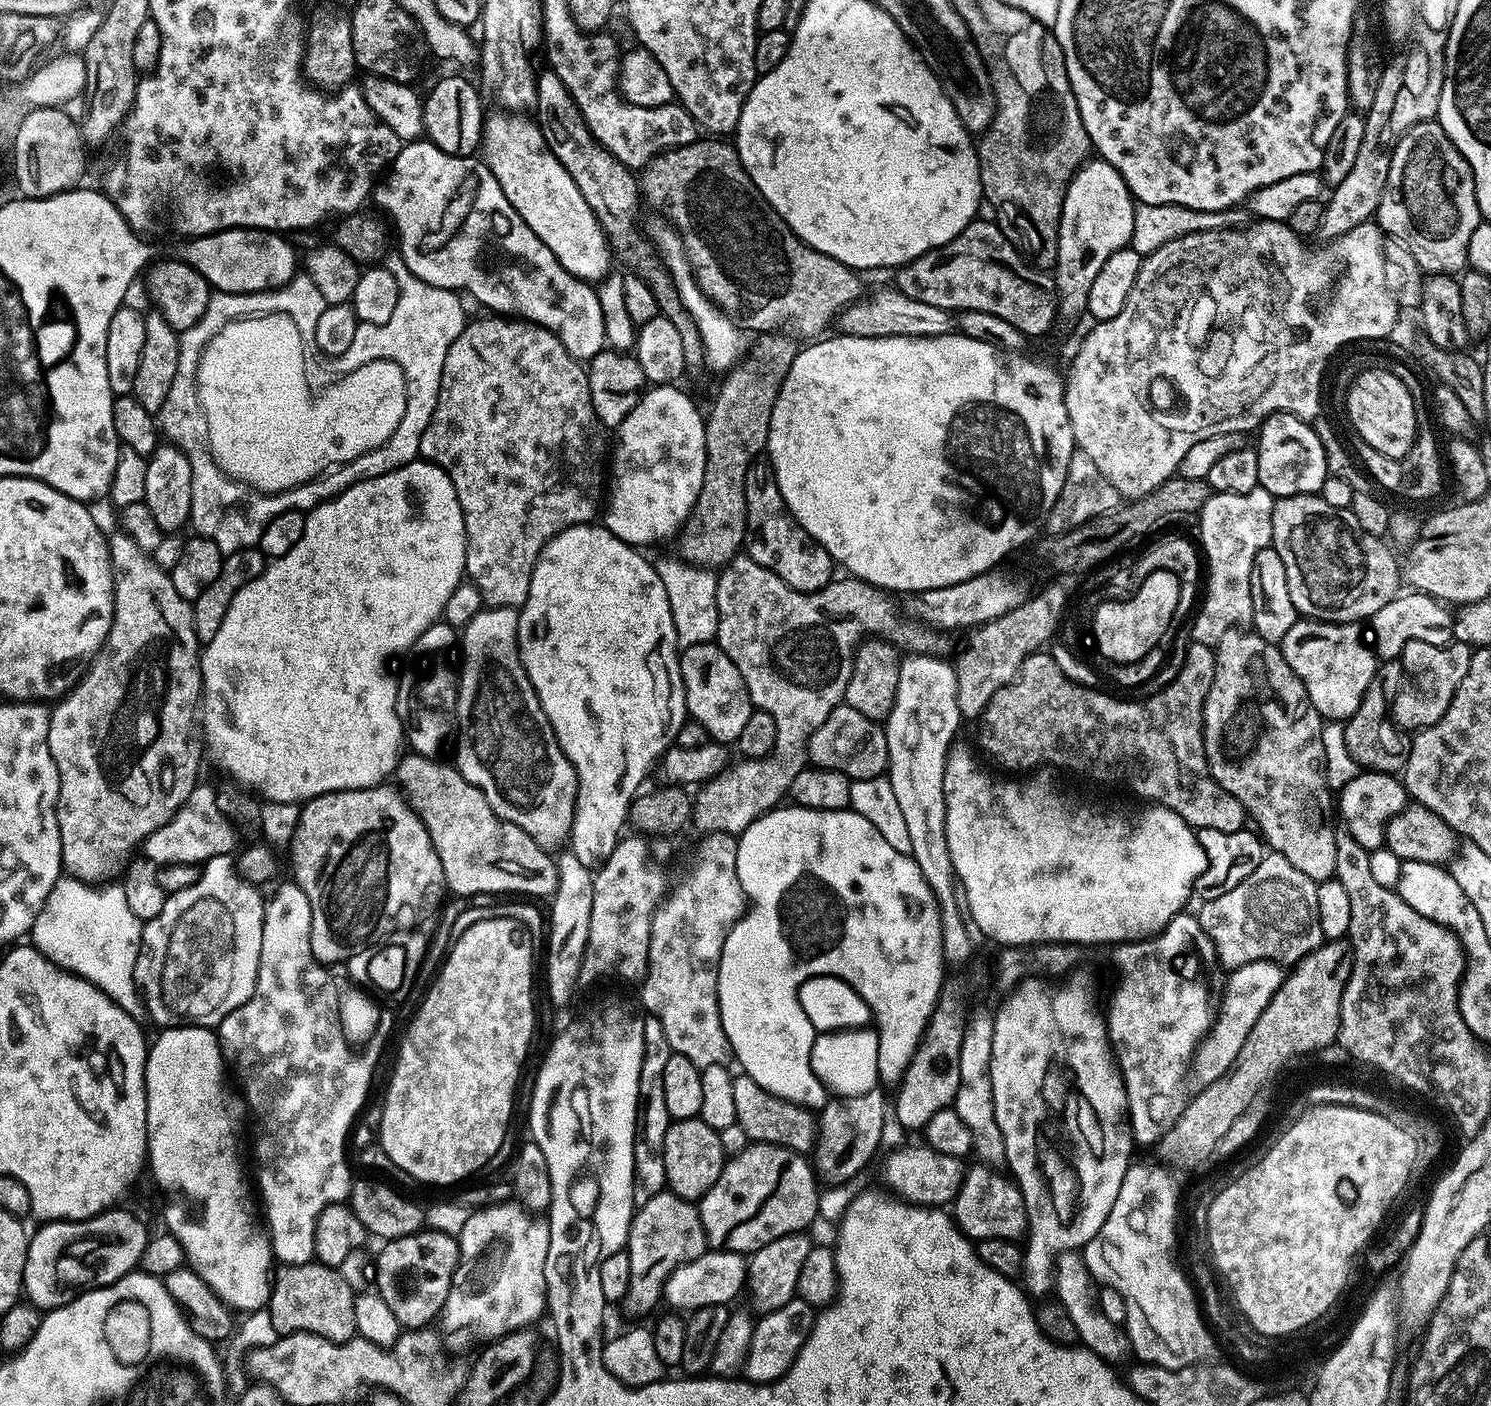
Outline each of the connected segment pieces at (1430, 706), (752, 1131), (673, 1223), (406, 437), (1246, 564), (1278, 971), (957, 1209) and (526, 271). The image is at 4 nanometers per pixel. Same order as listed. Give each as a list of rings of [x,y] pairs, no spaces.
[[[1422,641],[1407,642],[1399,657],[1404,681],[1400,684],[1400,693],[1393,695],[1390,700],[1393,724],[1412,734],[1422,728],[1434,726],[1434,722],[1438,722],[1438,718],[1446,714],[1462,678],[1466,678],[1472,654],[1473,649],[1469,645],[1459,642],[1446,645],[1431,645]]]
[[[743,1074],[732,1077],[736,1123],[746,1130],[749,1141],[758,1144],[777,1144],[801,1154],[813,1151],[818,1141],[818,1120],[809,1109],[770,1094],[754,1078]]]
[[[667,1190],[654,1194],[650,1202],[641,1204],[635,1209],[632,1225],[628,1231],[626,1251],[630,1258],[630,1290],[624,1296],[622,1307],[630,1315],[638,1316],[642,1312],[650,1311],[656,1303],[661,1303],[664,1283],[668,1281],[668,1276],[675,1268],[685,1262],[694,1262],[694,1258],[709,1251],[699,1207],[693,1201],[678,1198],[673,1192]]]
[[[202,314],[202,318],[190,330],[179,333],[180,349],[178,350],[178,374],[174,374],[174,382],[170,382],[170,394],[166,394],[166,402],[162,402],[158,413],[158,428],[164,432],[169,441],[182,449],[190,462],[190,528],[195,535],[205,536],[218,550],[225,554],[237,552],[243,548],[255,548],[262,538],[262,530],[275,516],[283,512],[297,511],[307,513],[317,508],[324,500],[331,500],[339,492],[345,492],[352,484],[370,478],[378,478],[382,474],[401,468],[420,456],[420,439],[423,432],[420,428],[402,428],[394,430],[388,441],[381,448],[372,452],[364,452],[348,464],[341,464],[329,471],[323,478],[309,480],[297,488],[288,488],[284,492],[257,492],[240,480],[233,480],[218,467],[208,447],[208,427],[204,411],[196,389],[196,375],[200,365],[200,355],[204,347],[218,334],[212,328],[210,314]]]
[[[1258,487],[1250,490],[1250,494],[1218,492],[1209,495],[1201,506],[1198,513],[1198,544],[1206,561],[1208,593],[1203,593],[1202,603],[1194,616],[1196,621],[1192,624],[1191,639],[1195,643],[1214,646],[1222,638],[1222,634],[1226,634],[1226,630],[1251,621],[1252,567],[1254,558],[1258,558],[1258,550],[1269,547],[1272,542],[1273,503],[1272,495],[1265,488]]]
[[[1259,960],[1250,962],[1241,968],[1231,969],[1228,980],[1228,989],[1224,992],[1224,1001],[1220,1004],[1220,1017],[1216,1020],[1216,1025],[1211,1025],[1206,1039],[1199,1045],[1194,1059],[1194,1068],[1197,1072],[1208,1073],[1211,1079],[1222,1078],[1232,1069],[1232,1063],[1238,1058],[1238,1050],[1246,1042],[1254,1022],[1266,1010],[1270,998],[1274,998],[1276,991],[1280,989],[1284,982],[1286,972],[1281,965],[1273,960]]]
[[[976,1162],[964,1174],[964,1180],[955,1200],[950,1205],[954,1224],[969,1240],[1015,1240],[1025,1235],[1028,1215],[1024,1209],[1024,1196],[1007,1175],[999,1176],[995,1167]]]
[[[427,138],[405,143],[387,169],[386,175],[375,185],[375,200],[382,211],[389,212],[392,215],[392,224],[396,227],[397,236],[397,245],[395,244],[395,247],[405,260],[406,266],[409,267],[410,274],[416,275],[422,282],[439,288],[450,288],[457,294],[464,294],[464,291],[468,291],[478,303],[493,308],[496,311],[493,313],[515,314],[525,321],[550,330],[560,339],[562,346],[566,346],[566,350],[575,360],[587,362],[593,360],[600,352],[605,351],[606,341],[604,339],[604,323],[602,322],[602,306],[598,306],[596,288],[589,281],[579,280],[578,277],[569,274],[558,262],[558,258],[554,258],[554,254],[550,254],[550,246],[546,246],[546,242],[542,242],[542,238],[538,238],[538,234],[534,234],[534,230],[530,230],[530,226],[526,226],[526,222],[522,222],[518,210],[514,210],[514,206],[510,206],[510,198],[506,198],[506,194],[502,194],[502,186],[498,186],[494,174],[488,169],[483,159],[477,158],[475,155],[455,156],[454,154],[446,154],[438,146],[434,146],[432,141]]]

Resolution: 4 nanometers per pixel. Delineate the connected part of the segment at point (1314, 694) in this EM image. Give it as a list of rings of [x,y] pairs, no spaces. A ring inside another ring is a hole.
[[[1297,619],[1282,641],[1282,651],[1290,670],[1298,674],[1310,702],[1328,722],[1346,722],[1358,710],[1368,687],[1377,679],[1378,657],[1364,645],[1361,625],[1329,624],[1326,620]]]

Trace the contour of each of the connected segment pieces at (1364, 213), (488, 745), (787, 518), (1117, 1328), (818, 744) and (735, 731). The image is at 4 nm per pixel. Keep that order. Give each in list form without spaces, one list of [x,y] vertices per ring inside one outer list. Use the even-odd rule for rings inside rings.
[[[1414,56],[1407,60],[1402,74],[1406,89],[1402,91],[1398,73],[1392,72],[1389,76],[1387,73],[1381,79],[1378,94],[1374,94],[1374,102],[1366,109],[1362,147],[1358,150],[1358,159],[1354,161],[1350,174],[1346,174],[1346,178],[1342,178],[1342,182],[1331,189],[1332,197],[1330,192],[1324,204],[1318,233],[1321,241],[1336,240],[1342,234],[1354,230],[1354,226],[1375,217],[1382,190],[1386,186],[1386,174],[1390,174],[1390,162],[1397,142],[1414,126],[1437,119],[1436,111],[1444,81],[1443,59],[1429,60],[1426,56]]]
[[[487,606],[481,607],[481,609],[481,612],[476,612],[469,618],[464,632],[462,628],[464,661],[459,661],[458,664],[456,718],[454,721],[456,731],[454,736],[454,744],[456,740],[456,760],[454,759],[454,767],[460,771],[462,778],[466,778],[466,782],[470,782],[478,790],[482,790],[482,794],[486,798],[486,802],[490,802],[494,814],[498,814],[506,822],[514,822],[514,826],[526,830],[526,834],[530,834],[530,838],[534,838],[534,842],[538,842],[538,846],[542,846],[545,850],[553,850],[552,848],[556,847],[556,849],[559,849],[561,847],[559,844],[563,840],[565,843],[572,835],[572,823],[574,822],[574,810],[576,809],[576,771],[571,762],[566,758],[566,754],[560,749],[560,744],[556,740],[554,730],[550,726],[550,722],[538,702],[538,694],[534,690],[534,686],[530,682],[530,678],[520,661],[520,647],[516,641],[518,622],[520,621],[519,611],[515,608],[490,608]]]
[[[767,459],[753,460],[750,470],[746,470],[746,554],[758,566],[778,574],[799,592],[817,592],[834,579],[832,555],[821,546],[805,528],[799,524],[792,511],[786,506],[778,490],[776,471]]]
[[[1079,1251],[1064,1252],[1056,1260],[1056,1282],[1054,1296],[1069,1314],[1078,1330],[1078,1340],[1083,1347],[1089,1348],[1094,1354],[1101,1356],[1105,1362],[1124,1360],[1130,1356],[1128,1333],[1121,1325],[1115,1324],[1104,1317],[1099,1307],[1094,1303],[1094,1281],[1084,1264],[1083,1255]]]
[[[842,702],[826,722],[814,730],[808,743],[808,758],[815,767],[832,768],[851,781],[883,777],[888,771],[886,734],[877,721],[866,718],[866,714],[858,714],[858,710]]]
[[[711,642],[683,649],[680,652],[680,673],[688,716],[703,725],[713,741],[727,746],[735,742],[754,710],[746,682],[742,682],[742,674],[738,674],[738,666],[730,662],[719,644]]]

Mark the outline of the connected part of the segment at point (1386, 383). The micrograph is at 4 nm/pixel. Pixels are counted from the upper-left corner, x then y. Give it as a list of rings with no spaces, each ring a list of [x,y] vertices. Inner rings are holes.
[[[1366,369],[1346,391],[1348,397],[1348,420],[1353,433],[1379,453],[1402,461],[1414,446],[1418,403],[1414,392],[1406,387],[1392,372],[1384,369]]]

